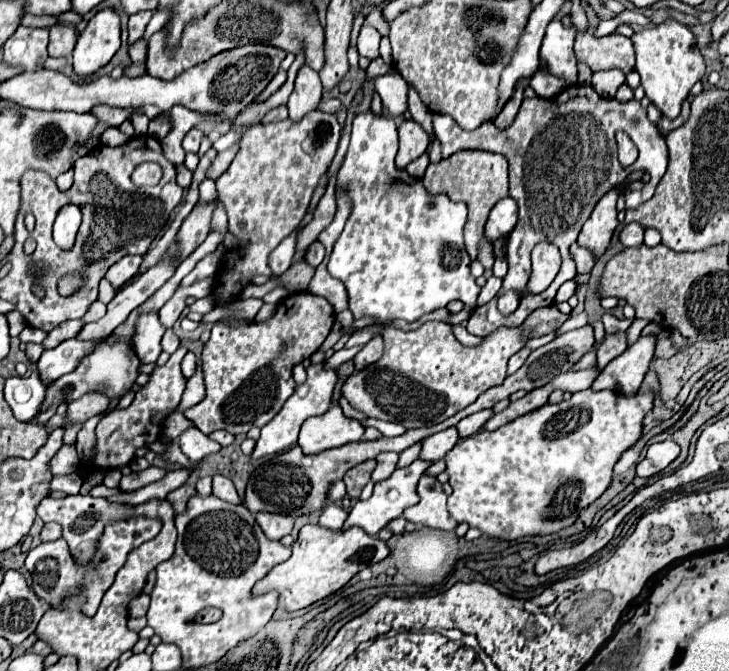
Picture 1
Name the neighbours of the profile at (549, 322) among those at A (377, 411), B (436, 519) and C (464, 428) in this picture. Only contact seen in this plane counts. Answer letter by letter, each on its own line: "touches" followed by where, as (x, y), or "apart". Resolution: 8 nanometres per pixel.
A: touches (529, 327)
B: apart
C: apart

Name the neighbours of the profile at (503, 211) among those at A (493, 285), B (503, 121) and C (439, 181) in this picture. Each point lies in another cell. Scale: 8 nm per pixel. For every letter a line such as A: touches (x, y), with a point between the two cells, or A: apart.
A: apart
B: apart
C: touches (490, 211)

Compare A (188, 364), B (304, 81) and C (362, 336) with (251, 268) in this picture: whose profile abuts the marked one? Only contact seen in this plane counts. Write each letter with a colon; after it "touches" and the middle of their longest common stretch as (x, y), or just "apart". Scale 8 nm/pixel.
A: apart
B: touches (301, 118)
C: apart

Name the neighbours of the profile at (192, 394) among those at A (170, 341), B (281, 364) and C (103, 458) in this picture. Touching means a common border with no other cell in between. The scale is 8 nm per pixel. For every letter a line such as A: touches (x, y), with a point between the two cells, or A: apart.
A: apart
B: touches (204, 384)
C: touches (183, 392)

